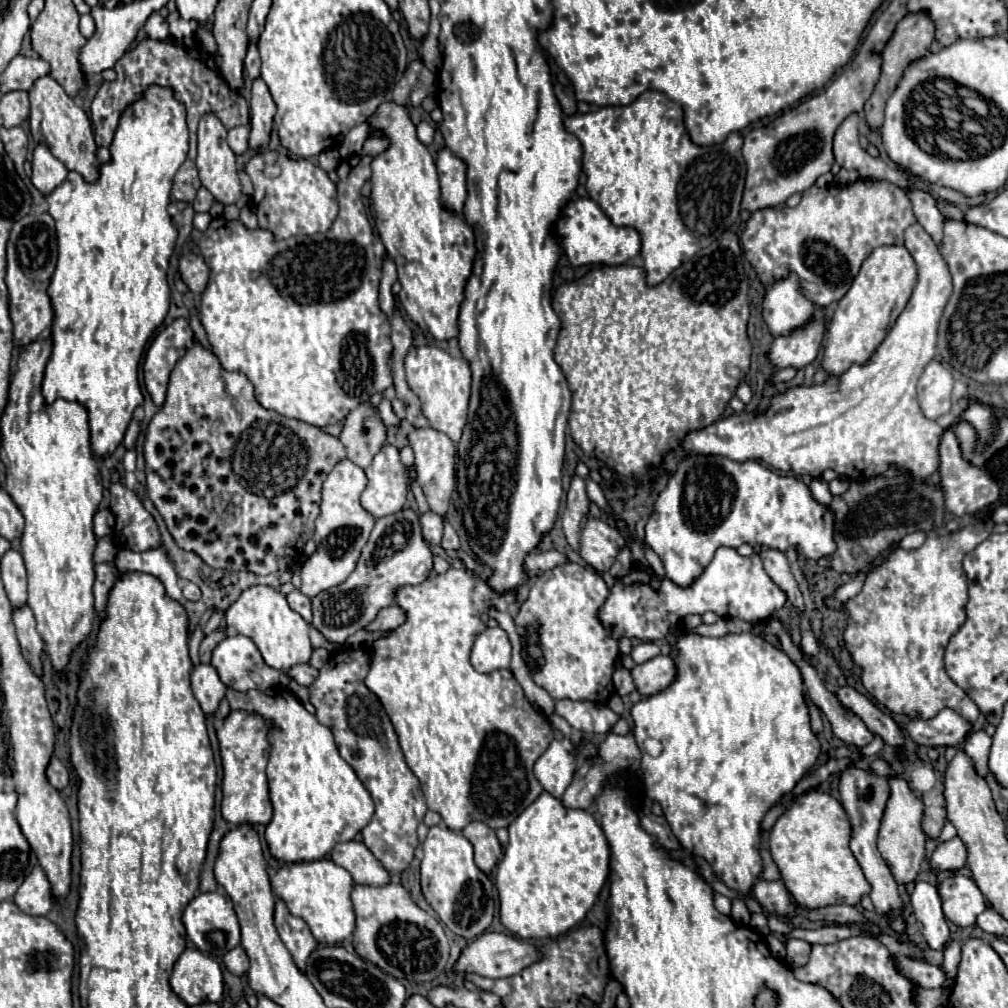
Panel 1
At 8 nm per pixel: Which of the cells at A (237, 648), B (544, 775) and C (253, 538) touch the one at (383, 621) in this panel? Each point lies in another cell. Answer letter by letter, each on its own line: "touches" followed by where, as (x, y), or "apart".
A: apart
B: apart
C: apart

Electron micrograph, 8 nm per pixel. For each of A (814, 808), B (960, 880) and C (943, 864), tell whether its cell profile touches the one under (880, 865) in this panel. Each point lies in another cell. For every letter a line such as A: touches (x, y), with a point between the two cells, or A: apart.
A: touches (851, 849)
B: apart
C: apart

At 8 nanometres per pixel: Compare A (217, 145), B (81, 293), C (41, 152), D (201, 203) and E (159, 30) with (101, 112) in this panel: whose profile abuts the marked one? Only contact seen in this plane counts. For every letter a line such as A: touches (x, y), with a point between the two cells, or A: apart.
A: touches (196, 145)
B: touches (186, 123)
C: apart
D: touches (195, 194)
E: touches (156, 39)

